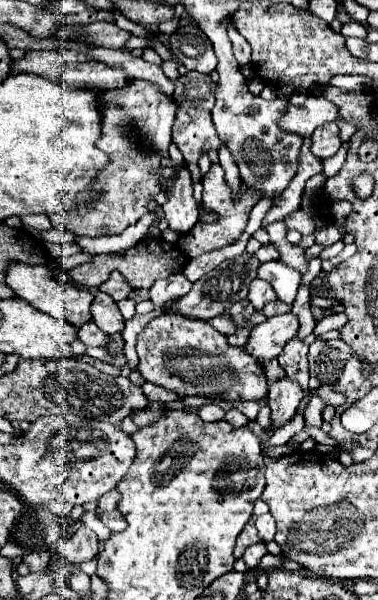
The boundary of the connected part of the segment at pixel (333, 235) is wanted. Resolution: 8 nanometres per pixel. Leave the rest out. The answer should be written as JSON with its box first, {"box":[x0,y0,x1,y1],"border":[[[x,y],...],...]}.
{"box":[314,224,342,246],"border":[[[328,224],[320,230],[316,230],[314,238],[316,238],[316,244],[320,244],[320,246],[332,246],[334,242],[338,242],[342,238],[342,234],[340,234],[340,230],[334,228],[334,224]]]}

